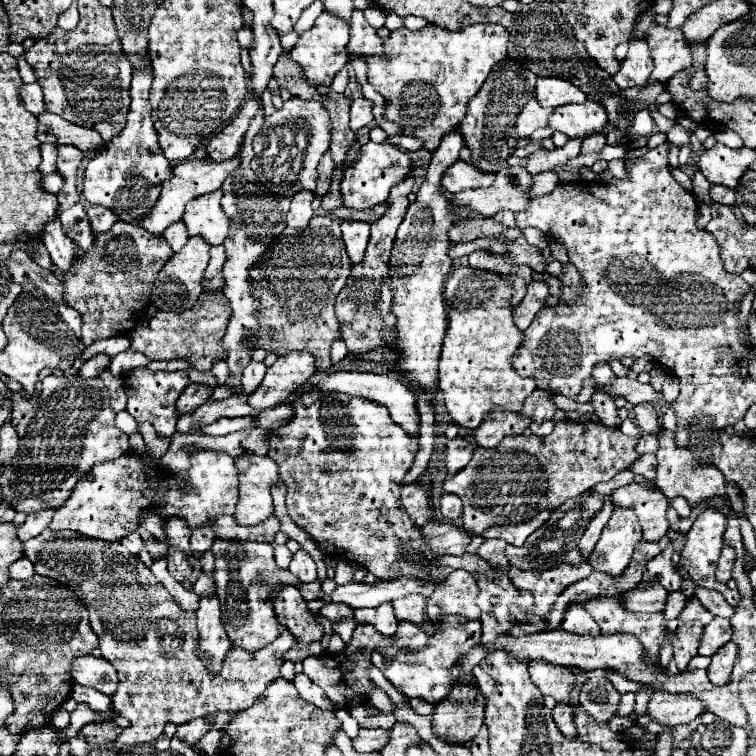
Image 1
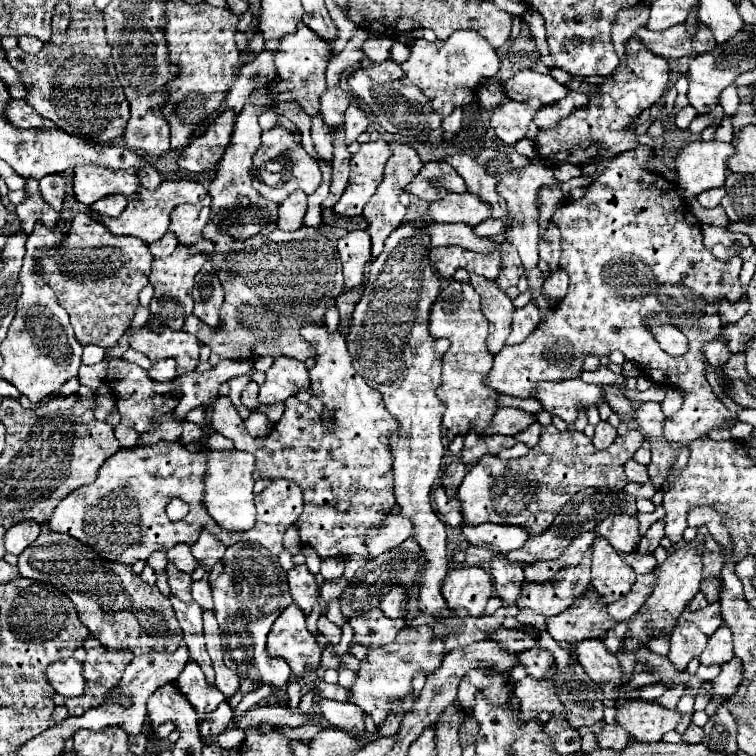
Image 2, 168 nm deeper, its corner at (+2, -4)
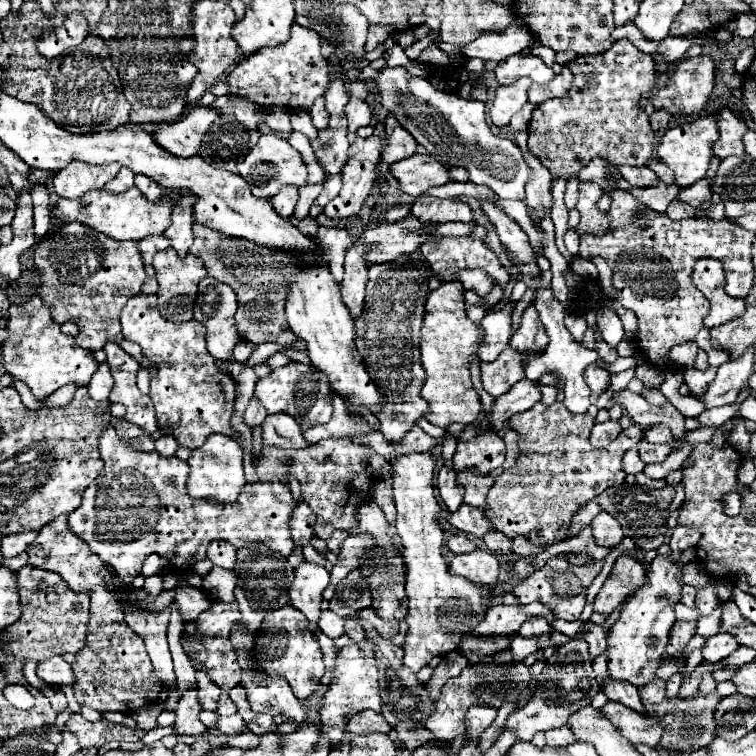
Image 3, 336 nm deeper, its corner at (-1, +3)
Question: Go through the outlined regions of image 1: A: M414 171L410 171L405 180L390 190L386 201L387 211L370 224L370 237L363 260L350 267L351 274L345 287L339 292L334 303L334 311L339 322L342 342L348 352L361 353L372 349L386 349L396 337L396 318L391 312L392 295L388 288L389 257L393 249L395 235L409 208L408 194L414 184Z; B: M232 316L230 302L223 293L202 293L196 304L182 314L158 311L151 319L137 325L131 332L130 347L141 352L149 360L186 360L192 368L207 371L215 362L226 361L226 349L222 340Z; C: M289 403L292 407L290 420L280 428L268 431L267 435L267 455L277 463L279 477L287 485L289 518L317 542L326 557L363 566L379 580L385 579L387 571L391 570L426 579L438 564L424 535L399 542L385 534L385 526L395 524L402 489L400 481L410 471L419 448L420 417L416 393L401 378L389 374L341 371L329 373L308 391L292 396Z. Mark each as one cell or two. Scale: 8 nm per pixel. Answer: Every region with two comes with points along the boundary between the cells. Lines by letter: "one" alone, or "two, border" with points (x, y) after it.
A: one
B: one
C: two, border (315, 386), (326, 391), (359, 395), (381, 403), (386, 408), (390, 417), (416, 438)

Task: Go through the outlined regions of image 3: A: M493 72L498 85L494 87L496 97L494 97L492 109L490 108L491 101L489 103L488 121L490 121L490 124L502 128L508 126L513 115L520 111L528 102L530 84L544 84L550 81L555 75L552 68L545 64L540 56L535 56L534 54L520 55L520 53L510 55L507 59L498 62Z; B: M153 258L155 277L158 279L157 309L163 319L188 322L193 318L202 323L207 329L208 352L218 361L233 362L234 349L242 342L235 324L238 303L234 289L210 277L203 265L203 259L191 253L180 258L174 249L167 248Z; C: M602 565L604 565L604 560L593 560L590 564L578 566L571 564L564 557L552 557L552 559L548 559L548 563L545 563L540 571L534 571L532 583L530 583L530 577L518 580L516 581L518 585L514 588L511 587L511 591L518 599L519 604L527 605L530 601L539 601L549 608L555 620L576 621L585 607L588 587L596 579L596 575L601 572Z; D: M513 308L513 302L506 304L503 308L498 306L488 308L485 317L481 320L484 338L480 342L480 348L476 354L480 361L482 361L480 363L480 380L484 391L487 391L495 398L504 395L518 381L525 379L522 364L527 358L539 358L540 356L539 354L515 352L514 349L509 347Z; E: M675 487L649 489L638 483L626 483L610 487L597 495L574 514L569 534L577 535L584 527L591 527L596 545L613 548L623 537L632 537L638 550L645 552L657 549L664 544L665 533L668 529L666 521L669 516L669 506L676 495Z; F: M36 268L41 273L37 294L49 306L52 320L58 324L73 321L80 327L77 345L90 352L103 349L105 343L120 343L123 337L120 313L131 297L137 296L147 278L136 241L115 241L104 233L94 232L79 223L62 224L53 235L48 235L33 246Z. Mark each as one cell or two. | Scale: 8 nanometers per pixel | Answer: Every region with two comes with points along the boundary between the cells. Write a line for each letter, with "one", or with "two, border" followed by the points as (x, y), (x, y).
A: two, border (533, 82), (527, 76), (522, 76), (509, 84), (498, 85)
B: two, border (208, 276), (198, 284), (192, 306), (193, 317)
C: one
D: two, border (508, 347), (495, 359), (482, 362)
E: two, border (590, 525), (591, 521), (602, 510), (606, 510), (617, 521), (623, 536)
F: one

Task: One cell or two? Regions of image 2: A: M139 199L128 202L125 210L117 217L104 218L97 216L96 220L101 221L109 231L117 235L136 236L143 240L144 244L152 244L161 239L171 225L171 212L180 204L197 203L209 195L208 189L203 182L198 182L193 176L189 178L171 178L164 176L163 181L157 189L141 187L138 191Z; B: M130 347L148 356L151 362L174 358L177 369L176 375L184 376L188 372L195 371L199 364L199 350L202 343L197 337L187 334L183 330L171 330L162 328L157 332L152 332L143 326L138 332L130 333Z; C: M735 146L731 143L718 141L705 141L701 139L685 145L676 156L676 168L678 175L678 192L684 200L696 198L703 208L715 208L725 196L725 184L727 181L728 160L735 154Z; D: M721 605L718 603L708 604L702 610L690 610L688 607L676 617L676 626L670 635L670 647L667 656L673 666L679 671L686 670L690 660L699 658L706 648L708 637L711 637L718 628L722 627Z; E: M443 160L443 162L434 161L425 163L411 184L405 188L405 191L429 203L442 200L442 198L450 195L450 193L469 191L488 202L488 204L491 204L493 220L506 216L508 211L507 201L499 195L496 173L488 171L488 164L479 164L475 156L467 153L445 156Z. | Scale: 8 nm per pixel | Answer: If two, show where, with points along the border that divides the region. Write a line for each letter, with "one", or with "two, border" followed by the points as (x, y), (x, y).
A: one
B: one
C: two, border (723, 187), (706, 189), (695, 197)
D: two, border (676, 625), (691, 622), (707, 637)
E: two, border (444, 161), (462, 177), (468, 190)

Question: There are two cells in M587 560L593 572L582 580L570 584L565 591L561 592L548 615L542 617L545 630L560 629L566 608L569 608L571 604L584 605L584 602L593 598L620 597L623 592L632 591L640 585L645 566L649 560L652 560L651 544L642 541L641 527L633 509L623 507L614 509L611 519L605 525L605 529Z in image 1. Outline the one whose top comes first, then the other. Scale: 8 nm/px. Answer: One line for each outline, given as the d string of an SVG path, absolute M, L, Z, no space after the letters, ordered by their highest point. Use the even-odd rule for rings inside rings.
M616 507L587 560L593 570L619 577L641 541L642 531L634 510Z
M641 541L636 544L632 560L630 560L629 566L625 572L621 573L621 576L613 577L604 572L593 570L589 576L586 576L582 580L578 580L578 582L574 584L570 584L569 587L565 588L565 591L561 592L557 601L553 603L553 607L550 608L548 615L542 617L543 622L545 622L545 630L550 631L560 629L561 623L565 618L566 608L569 608L571 604L584 605L584 602L593 598L620 597L620 594L623 594L623 592L634 590L640 585L645 566L647 566L649 560L652 560L651 544L649 544L649 542Z

